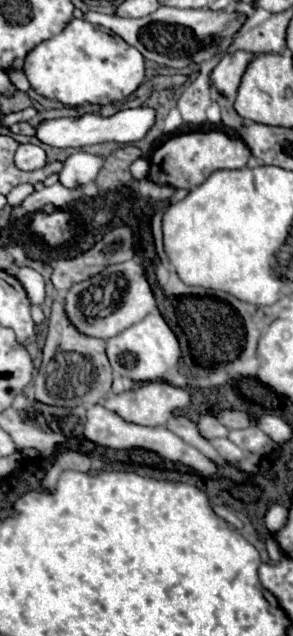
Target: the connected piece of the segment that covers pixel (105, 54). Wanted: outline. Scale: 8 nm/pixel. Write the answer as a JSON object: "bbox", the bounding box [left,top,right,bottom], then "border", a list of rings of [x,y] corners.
{"bbox":[24,20,144,106],"border":[[[72,20],[58,36],[40,42],[24,58],[24,74],[30,86],[44,98],[58,100],[64,106],[104,106],[124,100],[144,82],[144,58],[108,28]]]}

